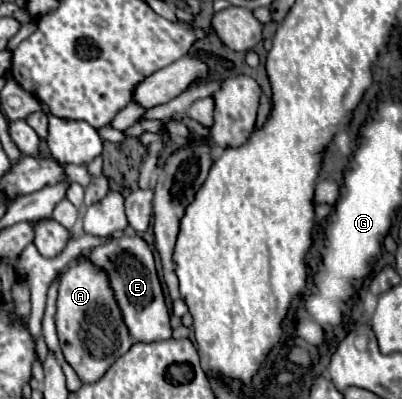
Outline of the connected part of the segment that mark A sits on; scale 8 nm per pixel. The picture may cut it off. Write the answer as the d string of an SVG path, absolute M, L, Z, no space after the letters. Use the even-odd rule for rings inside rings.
M82 257L62 275L56 309L56 331L62 353L82 383L98 381L134 343L128 327L124 325L120 307L116 305L116 295L112 293L108 273L104 273L104 269L100 269L88 257Z

